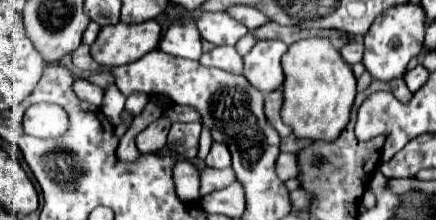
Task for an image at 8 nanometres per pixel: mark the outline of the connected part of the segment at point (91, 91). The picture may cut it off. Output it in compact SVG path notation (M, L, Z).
M78 79L72 83L72 91L82 99L82 101L88 101L92 105L100 105L102 97L104 97L104 91L98 87L98 85L92 85L84 79Z

